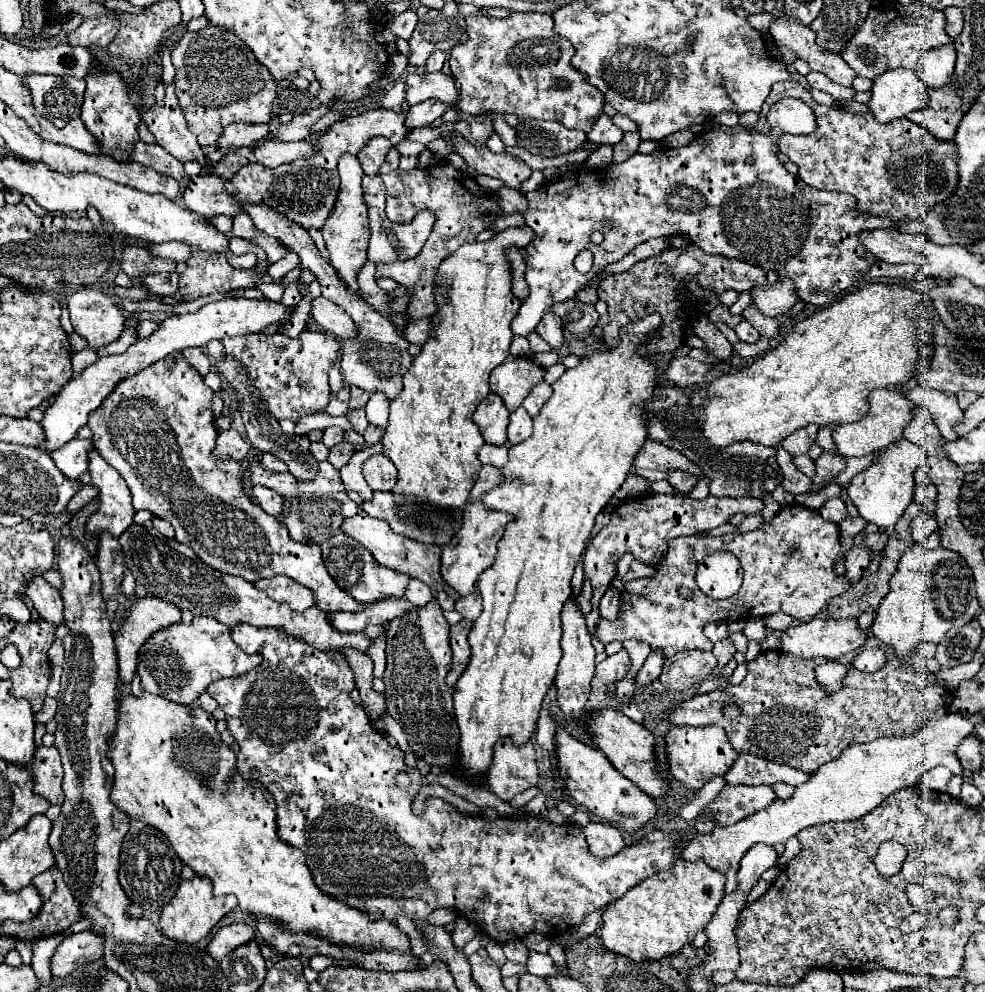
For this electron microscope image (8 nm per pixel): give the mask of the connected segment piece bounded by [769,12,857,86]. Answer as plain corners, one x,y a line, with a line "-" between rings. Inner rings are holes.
775,12
777,18
771,24
771,36
775,38
777,46
785,46
797,54
797,58
803,58
811,70
827,74
833,82
841,86
851,86
853,78
857,76
853,68
835,52
823,50
815,42
815,32
795,20
781,18
781,12

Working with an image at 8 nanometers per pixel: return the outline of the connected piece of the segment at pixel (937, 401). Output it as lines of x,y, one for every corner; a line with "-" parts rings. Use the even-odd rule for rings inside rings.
917,386
911,390
909,400
913,400
917,406
923,406
929,410
929,414
933,416
933,420
935,420
935,424
945,440
959,438
953,428
955,428
955,424
965,420
965,414
957,404
955,394
937,392
937,390
927,388
927,386

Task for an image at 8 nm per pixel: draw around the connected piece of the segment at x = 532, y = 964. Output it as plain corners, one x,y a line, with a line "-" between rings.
529,950
529,960
527,960
527,972
535,974
535,976
547,976
547,974
567,974
567,970
557,972
549,954
539,954
535,950

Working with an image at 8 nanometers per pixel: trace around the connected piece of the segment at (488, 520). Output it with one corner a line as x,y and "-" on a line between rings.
481,498
477,502
469,502
465,506
461,530
457,532
457,536
449,544
443,546
443,558
441,558
441,576
443,576
443,580
451,588
455,588
461,596
471,594
479,574
493,564
495,554
497,554
497,542
501,540
505,524
509,520
513,520
511,514
491,510
491,508
487,510
487,506
483,504

